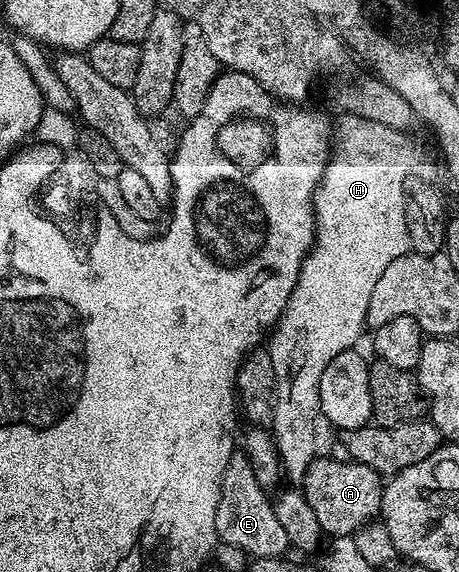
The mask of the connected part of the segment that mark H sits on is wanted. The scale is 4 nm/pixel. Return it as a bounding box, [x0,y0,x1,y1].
[268,113,414,484]

